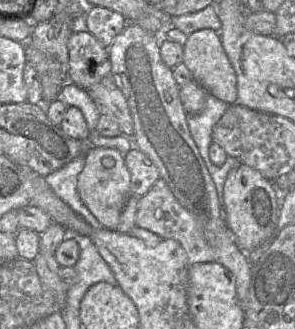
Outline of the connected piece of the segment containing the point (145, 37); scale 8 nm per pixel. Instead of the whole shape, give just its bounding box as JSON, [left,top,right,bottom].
[108,22,251,313]

